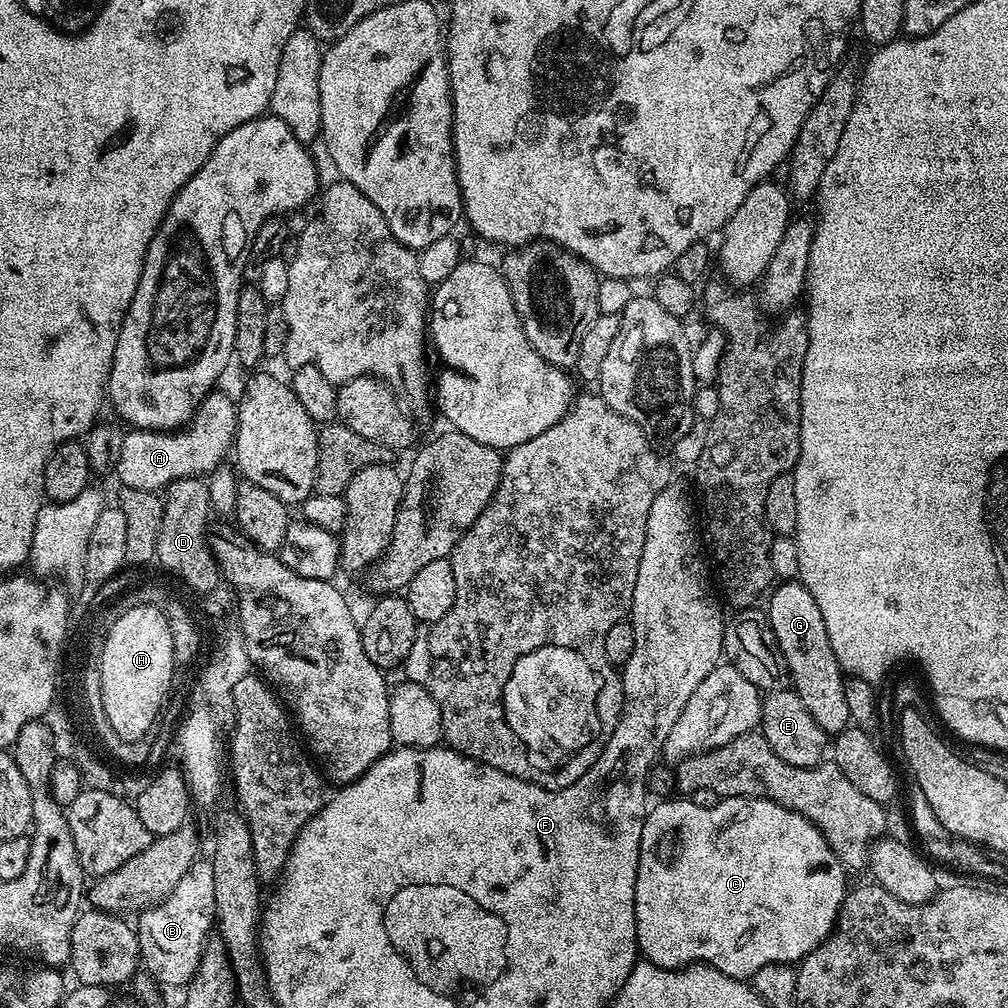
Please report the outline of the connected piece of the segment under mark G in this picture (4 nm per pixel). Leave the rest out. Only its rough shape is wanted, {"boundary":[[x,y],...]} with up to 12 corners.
{"boundary":[[777,583],[768,621],[791,691],[824,732],[850,724],[822,610]]}

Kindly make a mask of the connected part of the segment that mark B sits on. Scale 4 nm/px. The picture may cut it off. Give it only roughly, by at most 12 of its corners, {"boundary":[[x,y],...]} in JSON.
{"boundary":[[197,859],[139,913],[157,985],[187,985],[217,923],[214,870]]}

